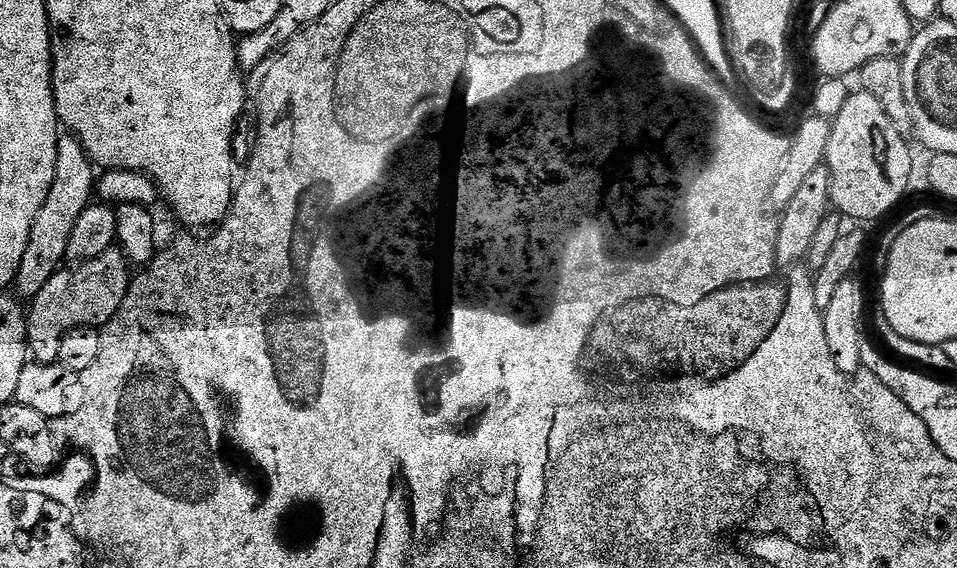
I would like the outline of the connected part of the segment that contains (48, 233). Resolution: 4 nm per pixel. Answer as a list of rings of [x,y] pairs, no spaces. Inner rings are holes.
[[[71,134],[61,135],[58,142],[58,162],[54,166],[54,182],[50,186],[50,194],[46,194],[46,202],[42,202],[42,210],[38,210],[38,218],[34,218],[30,242],[26,246],[26,254],[22,254],[22,262],[14,281],[15,291],[21,297],[31,298],[38,295],[42,286],[46,286],[46,282],[50,282],[50,278],[54,278],[56,271],[63,265],[60,263],[65,263],[70,234],[74,231],[82,210],[86,210],[93,203],[97,179],[97,169],[88,159],[80,141]]]

